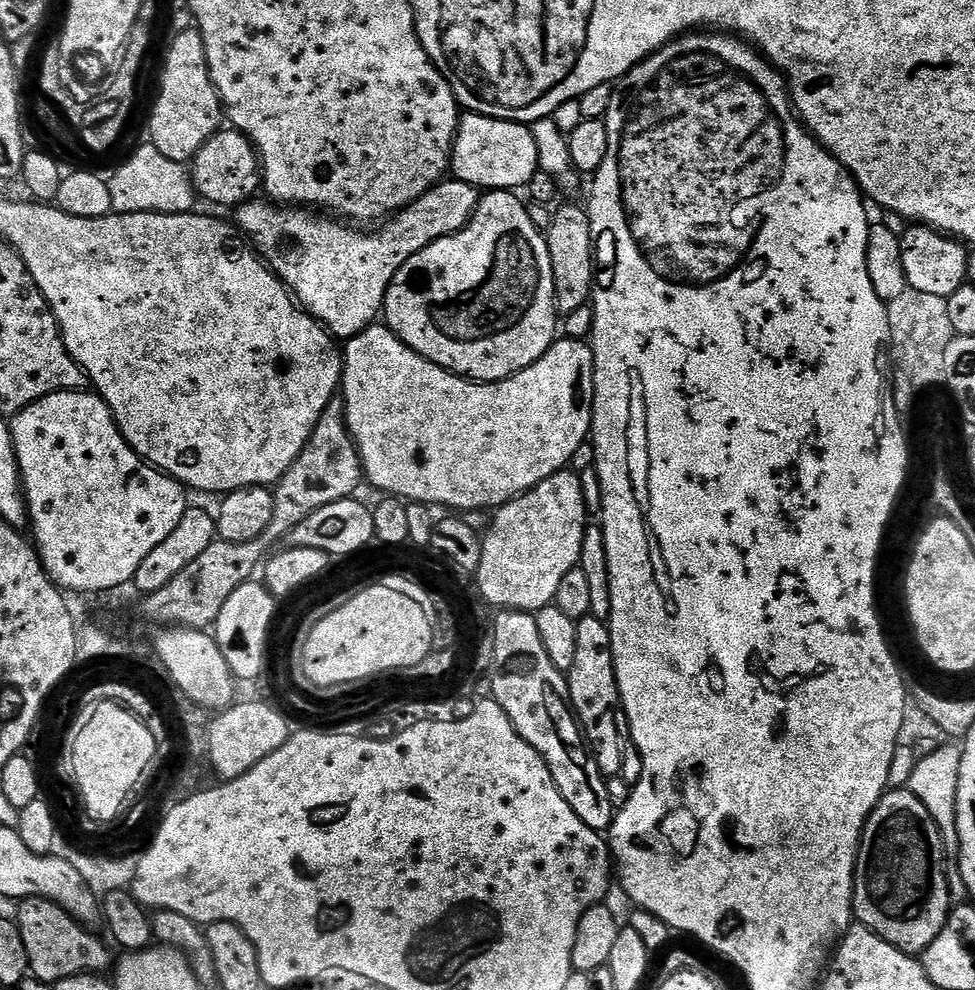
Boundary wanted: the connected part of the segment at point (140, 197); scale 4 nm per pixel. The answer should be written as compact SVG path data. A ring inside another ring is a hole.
M150 142L142 145L116 172L113 185L113 205L126 213L186 213L198 202L187 165L166 158Z

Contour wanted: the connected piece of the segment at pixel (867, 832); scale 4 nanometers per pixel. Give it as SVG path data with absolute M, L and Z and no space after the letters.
M897 788L884 793L874 806L860 839L856 855L856 885L852 891L852 911L855 919L865 924L874 934L909 954L922 954L942 934L948 914L954 907L952 888L948 885L948 872L940 857L942 837L930 810L914 798L907 788Z

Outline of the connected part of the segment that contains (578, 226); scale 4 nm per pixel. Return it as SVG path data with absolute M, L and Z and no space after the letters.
M563 204L555 209L552 224L546 229L546 239L550 250L550 266L554 270L556 311L561 317L566 317L574 314L578 306L591 301L598 265L594 259L594 241L587 207Z

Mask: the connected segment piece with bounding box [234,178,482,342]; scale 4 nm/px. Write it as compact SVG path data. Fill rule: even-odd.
M445 178L429 192L422 194L422 198L418 198L409 208L395 213L387 223L380 226L385 228L380 228L377 232L355 232L352 229L355 227L345 226L339 219L329 218L312 210L301 210L296 206L281 206L264 198L253 198L248 203L239 205L234 212L234 224L246 237L249 245L264 257L273 272L283 280L300 307L319 320L337 341L347 342L363 328L377 323L388 287L397 270L426 245L465 228L472 221L481 195L481 189L472 184Z

